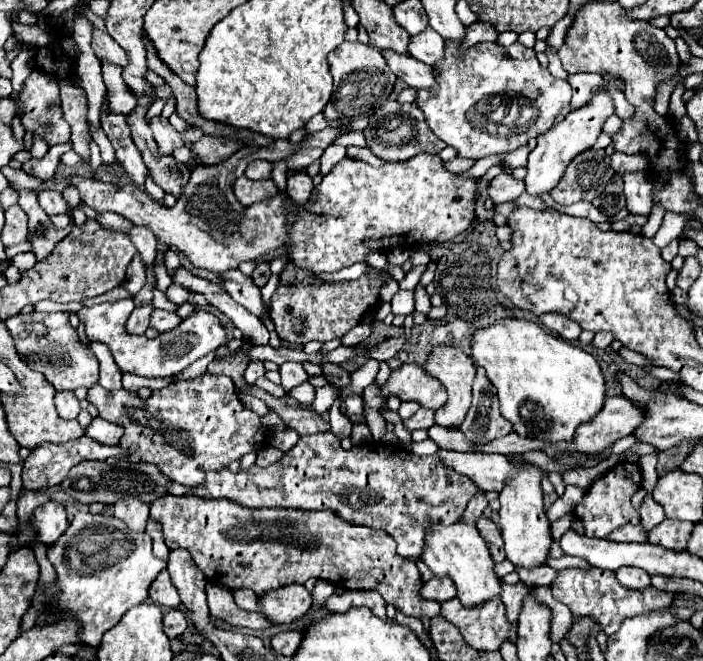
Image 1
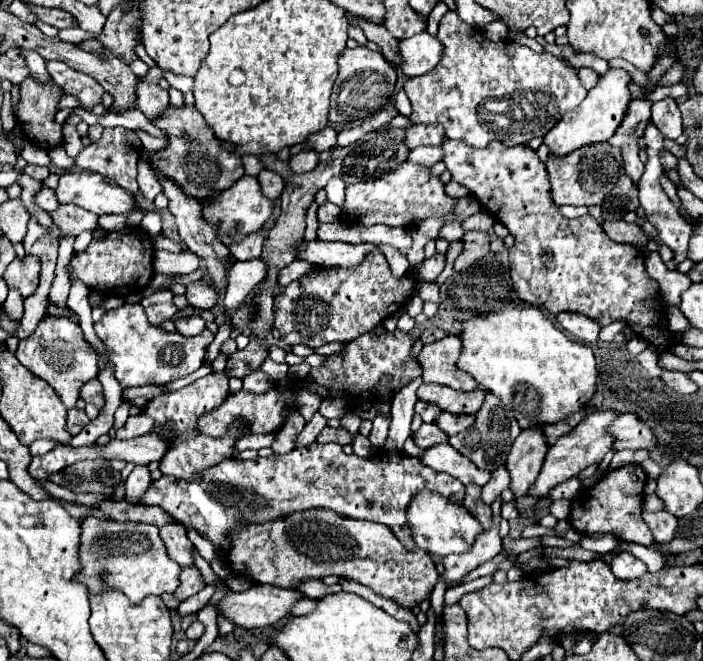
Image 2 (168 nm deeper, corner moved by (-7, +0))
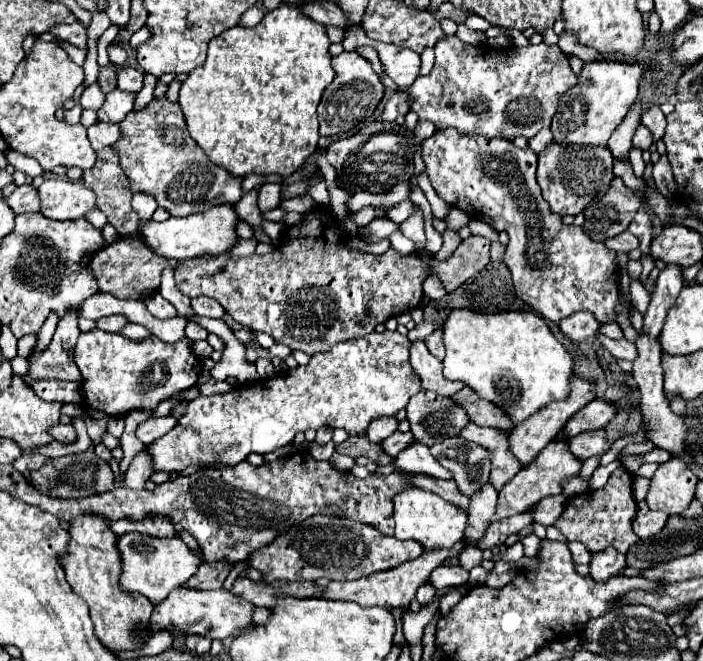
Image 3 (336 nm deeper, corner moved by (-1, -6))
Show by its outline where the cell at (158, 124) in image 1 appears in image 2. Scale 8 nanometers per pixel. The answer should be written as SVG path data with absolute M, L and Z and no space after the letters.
M140 79L138 89L136 89L136 95L138 95L136 107L138 107L150 121L160 119L162 113L164 113L164 111L168 109L168 105L170 105L168 91L164 91L160 85L148 83L148 81L144 81L144 79Z

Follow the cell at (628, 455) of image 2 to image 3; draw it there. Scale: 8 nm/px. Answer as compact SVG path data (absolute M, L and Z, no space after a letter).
M655 447L653 450L646 454L642 454L643 462L645 463L658 463L662 464L671 458L668 451Z

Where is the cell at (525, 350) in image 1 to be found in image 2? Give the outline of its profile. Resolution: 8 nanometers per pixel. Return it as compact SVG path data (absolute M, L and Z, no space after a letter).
M536 307L502 309L502 311L482 315L482 317L472 317L464 321L460 339L462 339L462 355L456 365L462 371L468 371L482 389L488 389L494 395L498 395L502 403L514 413L522 429L558 423L566 419L570 413L578 413L586 409L592 397L596 395L598 369L596 369L596 359L594 359L592 349L564 335Z

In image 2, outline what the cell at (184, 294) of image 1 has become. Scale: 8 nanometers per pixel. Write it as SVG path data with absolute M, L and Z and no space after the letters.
M194 281L194 283L186 285L186 299L192 307L212 309L216 305L218 291L206 281Z

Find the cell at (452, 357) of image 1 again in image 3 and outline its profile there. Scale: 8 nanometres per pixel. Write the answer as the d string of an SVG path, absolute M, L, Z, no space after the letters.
M414 341L412 343L412 347L410 347L410 363L412 363L414 371L420 375L423 390L436 391L440 395L454 395L464 387L464 383L460 383L460 381L444 379L442 363L428 351L424 341Z

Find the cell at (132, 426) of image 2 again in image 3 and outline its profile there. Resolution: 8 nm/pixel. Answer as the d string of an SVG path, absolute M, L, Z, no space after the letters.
M166 415L166 417L150 417L144 423L138 425L136 429L136 437L144 443L150 445L152 441L156 441L158 437L166 435L170 429L174 429L178 423L178 419L174 415Z

